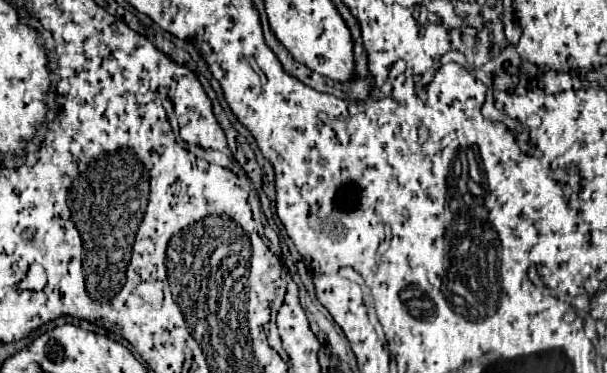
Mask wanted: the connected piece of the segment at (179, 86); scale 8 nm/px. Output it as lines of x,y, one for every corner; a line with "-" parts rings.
181,69
181,73
175,75
175,81
173,85
169,87
169,99
175,107
175,115
177,115
177,121
179,122
179,135
185,143
189,145
195,145
195,147
201,147
201,149
213,149
213,151
221,151
227,156
231,157
229,149
227,149
227,143
225,143
225,135
223,135
223,129
219,127
215,115
213,115
213,109
211,109
211,101
209,97
205,95
201,83
195,79
195,75
187,69

